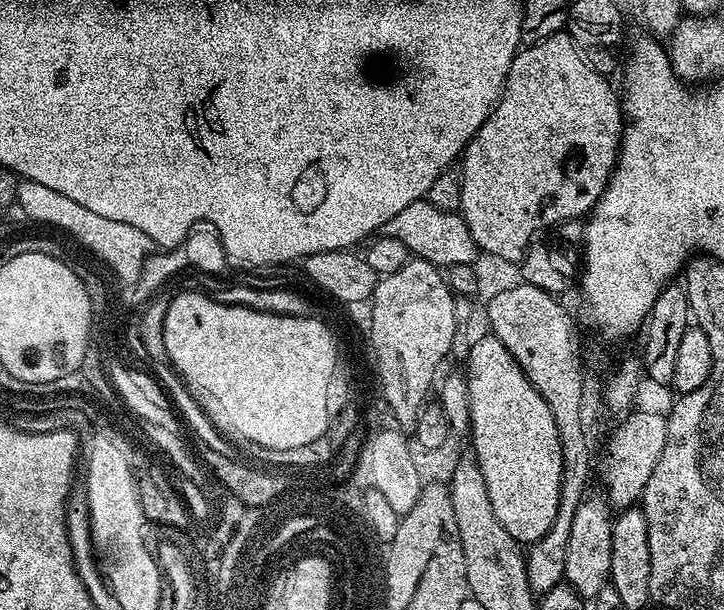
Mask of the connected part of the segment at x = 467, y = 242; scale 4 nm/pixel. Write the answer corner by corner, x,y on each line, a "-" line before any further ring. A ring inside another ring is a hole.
427,198
410,202
406,210
394,214
394,218
384,224
382,232
390,238
398,238
398,242
406,242
413,257
430,262
441,270
455,264
473,265
478,257
474,234
470,234
464,217
459,212
438,210
438,206
431,204

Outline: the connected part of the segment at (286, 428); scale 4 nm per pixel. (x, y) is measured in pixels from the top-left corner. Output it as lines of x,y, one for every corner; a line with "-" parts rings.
198,290
198,292
184,292
181,294
181,296
178,296
178,294
172,296
169,309
165,314
165,346
166,354
168,355
171,367
175,369
179,377
183,380
184,384
186,384
189,389
195,390
197,393
199,393
198,391
205,392
205,394
208,395
214,403
216,403
216,408
222,415
224,415
225,422
228,423
229,426
232,427
242,439
249,440
251,443
250,445
257,448
269,448
274,452
277,452
278,450
290,450
294,446
303,446
305,442
314,442
314,438
318,438
323,432
325,432
327,426
325,423
325,415
328,412
329,406
328,391
330,390
330,382
332,381
330,378
330,373
332,373
332,344
330,342
326,342
326,333
323,331
323,328
312,326
308,321
299,317
280,316
277,313
264,313
244,307
225,307
222,302
216,300
211,295
205,294
203,291

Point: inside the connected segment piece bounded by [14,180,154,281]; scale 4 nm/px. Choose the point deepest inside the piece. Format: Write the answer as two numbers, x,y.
121,246

